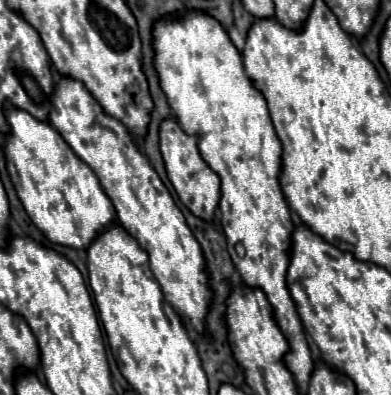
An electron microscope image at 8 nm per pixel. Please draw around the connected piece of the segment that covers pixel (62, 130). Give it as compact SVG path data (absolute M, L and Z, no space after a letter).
M60 77L50 97L52 109L48 121L72 147L72 151L94 171L104 193L110 197L120 225L138 241L150 257L150 269L162 287L166 301L176 313L188 317L194 331L202 333L210 303L210 289L204 273L204 257L198 241L186 225L170 191L152 169L148 157L140 151L122 121L104 113L82 81Z

